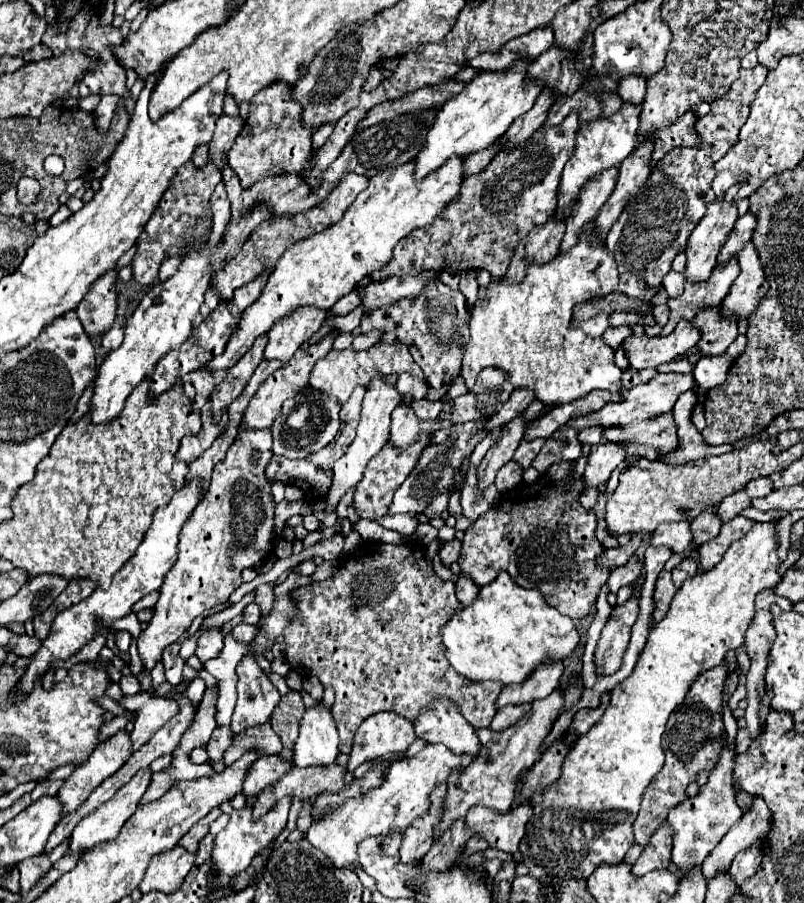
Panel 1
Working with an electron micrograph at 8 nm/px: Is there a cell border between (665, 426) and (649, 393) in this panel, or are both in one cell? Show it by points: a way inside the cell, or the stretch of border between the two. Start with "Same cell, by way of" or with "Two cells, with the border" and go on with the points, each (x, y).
Two cells, with the border (604, 430), (609, 427), (645, 422), (657, 415), (672, 412)

